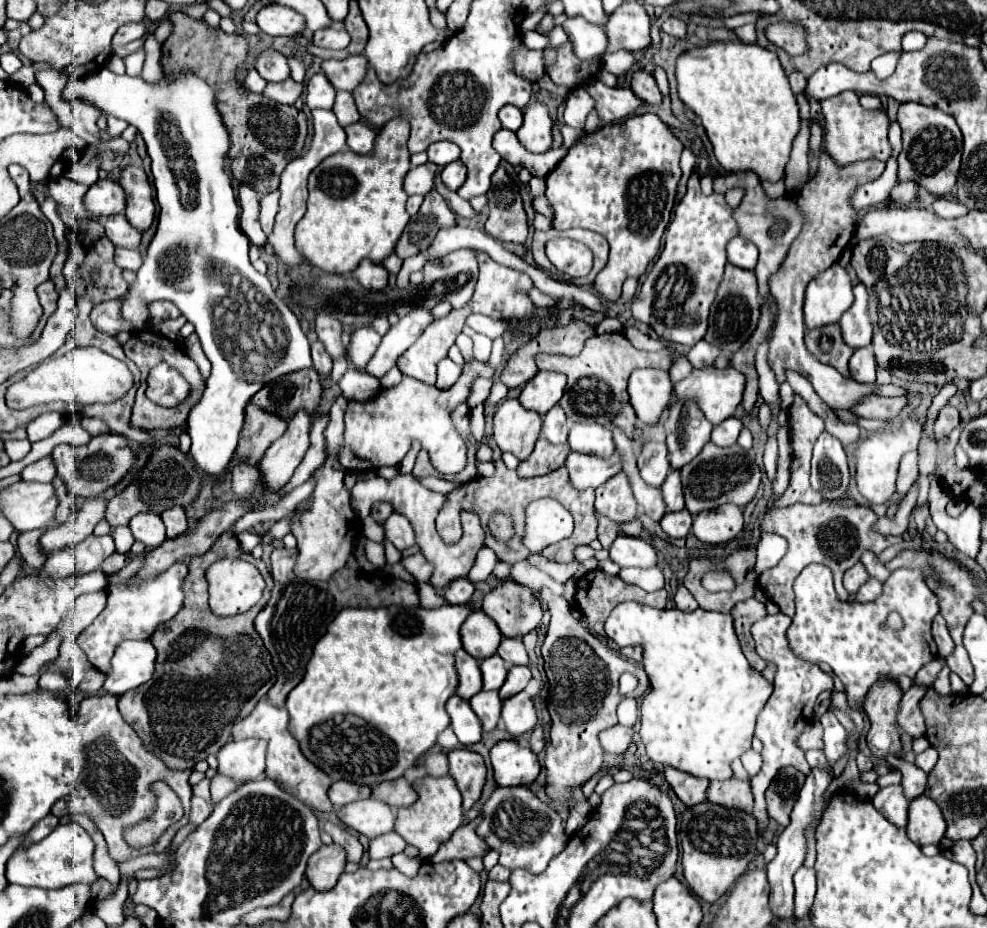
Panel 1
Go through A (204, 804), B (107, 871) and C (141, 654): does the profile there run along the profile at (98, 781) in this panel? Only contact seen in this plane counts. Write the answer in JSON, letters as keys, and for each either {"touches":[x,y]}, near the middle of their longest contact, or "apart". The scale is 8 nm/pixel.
{"A":{"touches":[190,803]},"B":{"touches":[107,845]},"C":{"touches":[110,693]}}

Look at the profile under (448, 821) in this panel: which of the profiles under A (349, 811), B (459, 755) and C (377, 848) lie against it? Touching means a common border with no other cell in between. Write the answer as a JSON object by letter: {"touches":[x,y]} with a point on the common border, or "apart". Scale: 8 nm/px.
{"A":{"touches":[394,819]},"B":{"touches":[458,790]},"C":{"touches":[400,836]}}

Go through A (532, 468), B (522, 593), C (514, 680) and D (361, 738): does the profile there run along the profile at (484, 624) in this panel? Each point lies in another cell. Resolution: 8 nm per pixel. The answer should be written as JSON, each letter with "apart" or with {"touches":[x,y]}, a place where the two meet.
{"A":"apart","B":{"touches":[493,621]},"C":"apart","D":{"touches":[459,629]}}

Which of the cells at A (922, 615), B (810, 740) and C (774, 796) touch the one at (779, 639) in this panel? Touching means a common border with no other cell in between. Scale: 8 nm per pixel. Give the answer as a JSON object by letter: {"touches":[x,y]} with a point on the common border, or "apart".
{"A":{"touches":[791,648]},"B":{"touches":[800,735]},"C":{"touches":[772,780]}}

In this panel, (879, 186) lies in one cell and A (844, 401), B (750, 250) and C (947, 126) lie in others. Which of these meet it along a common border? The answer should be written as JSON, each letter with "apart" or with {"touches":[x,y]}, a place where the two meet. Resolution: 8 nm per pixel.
{"A":{"touches":[861,186]},"B":"apart","C":{"touches":[897,169]}}

